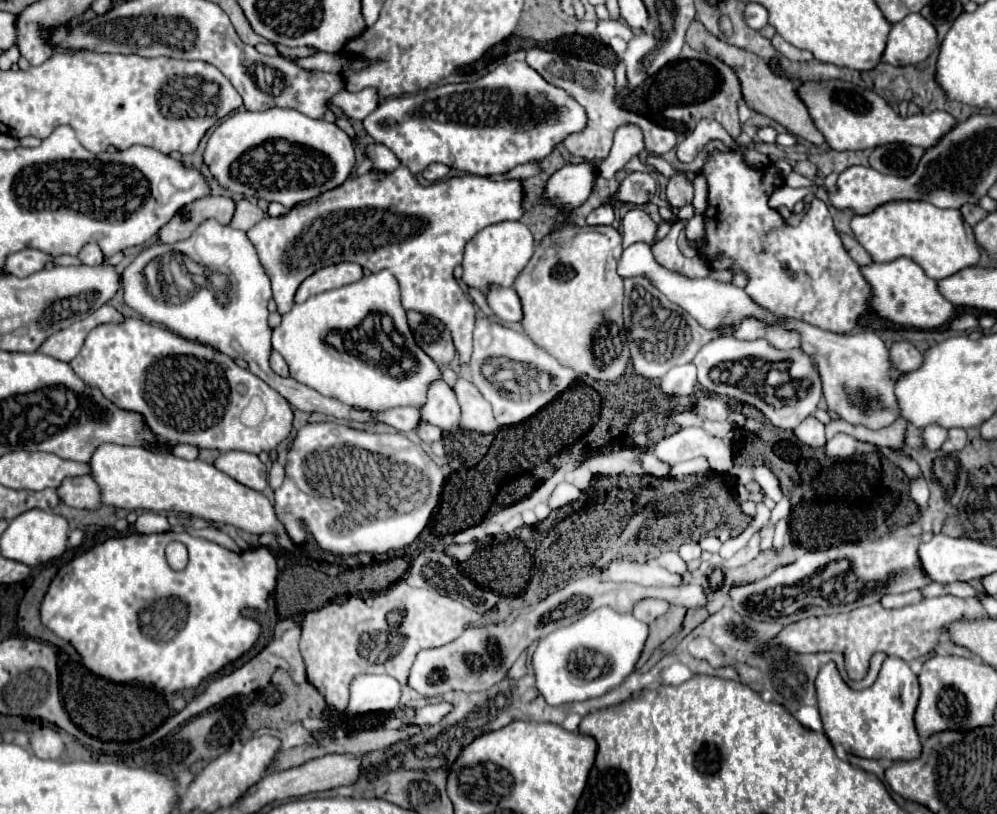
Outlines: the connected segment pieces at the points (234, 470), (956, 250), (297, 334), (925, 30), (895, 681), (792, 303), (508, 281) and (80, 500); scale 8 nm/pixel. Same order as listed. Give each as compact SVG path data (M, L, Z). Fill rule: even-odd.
M240 450L224 452L214 460L214 466L220 472L228 474L236 482L240 482L252 490L262 492L268 486L266 466L260 462L260 458L256 454L240 452Z
M922 200L886 202L878 206L876 210L872 210L870 214L854 214L850 220L850 228L854 232L854 238L866 248L866 252L872 256L874 262L892 262L892 258L906 256L914 260L934 280L948 278L948 274L956 274L962 268L968 268L980 262L980 250L976 246L976 238L972 230L966 228L960 210L952 210L952 208L942 210L942 208L932 206L930 202L922 202Z
M388 270L368 274L358 282L316 294L304 304L294 304L294 308L282 316L282 324L272 330L272 348L284 356L294 380L314 388L322 396L366 410L386 410L394 406L420 408L428 382L432 382L432 378L442 378L436 362L432 362L432 358L428 358L428 354L424 354L414 342L406 322L406 312L400 304L398 282ZM342 330L348 332L348 338L342 338ZM330 338L334 338L334 342L338 338L340 346L332 344Z
M908 14L904 20L892 24L882 62L892 66L908 66L926 60L938 46L934 26L920 14Z
M888 656L876 682L864 690L852 690L842 680L836 664L828 662L820 668L814 686L824 734L832 744L840 744L848 754L860 758L912 760L920 756L922 744L914 728L914 710L920 696L920 686L916 674L904 660Z
M714 152L710 160L704 166L706 178L708 178L708 210L706 210L706 244L694 246L702 256L714 258L714 256L728 256L734 260L732 270L748 274L750 282L746 286L746 292L760 302L760 306L772 310L774 314L796 318L802 322L808 322L812 326L818 326L822 330L832 330L836 334L850 332L856 324L860 314L868 312L868 306L864 306L864 298L868 298L868 282L860 278L860 266L848 258L848 252L844 250L840 236L836 234L836 228L832 224L832 216L828 210L828 204L817 198L810 203L809 211L800 220L800 226L786 226L782 216L768 206L770 194L782 184L782 178L776 174L772 166L764 170L750 168L740 152ZM788 262L792 270L800 270L800 278L788 278L784 274L782 264Z
M500 222L480 230L464 248L464 276L468 286L484 292L488 286L512 286L514 278L524 270L534 252L534 238L530 230L520 222Z
M76 476L66 478L56 488L58 498L62 504L72 508L100 508L100 488L96 482L92 482L90 476Z

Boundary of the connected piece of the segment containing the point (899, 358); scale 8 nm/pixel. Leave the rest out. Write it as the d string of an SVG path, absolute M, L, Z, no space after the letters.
M894 342L890 346L890 362L896 370L916 370L922 362L922 352L910 342Z

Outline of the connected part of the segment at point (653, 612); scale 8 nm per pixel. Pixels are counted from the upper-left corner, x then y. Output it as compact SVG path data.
M644 598L644 600L640 600L638 604L634 604L632 614L634 614L636 618L640 618L642 622L648 622L648 624L650 624L654 618L666 614L666 610L668 610L668 602L666 602L666 600Z

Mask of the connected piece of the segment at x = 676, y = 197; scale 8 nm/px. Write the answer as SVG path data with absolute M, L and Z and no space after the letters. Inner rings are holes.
M676 172L668 186L666 186L666 198L672 204L672 208L680 208L688 202L692 202L694 190L692 190L692 182L684 176L684 172Z

